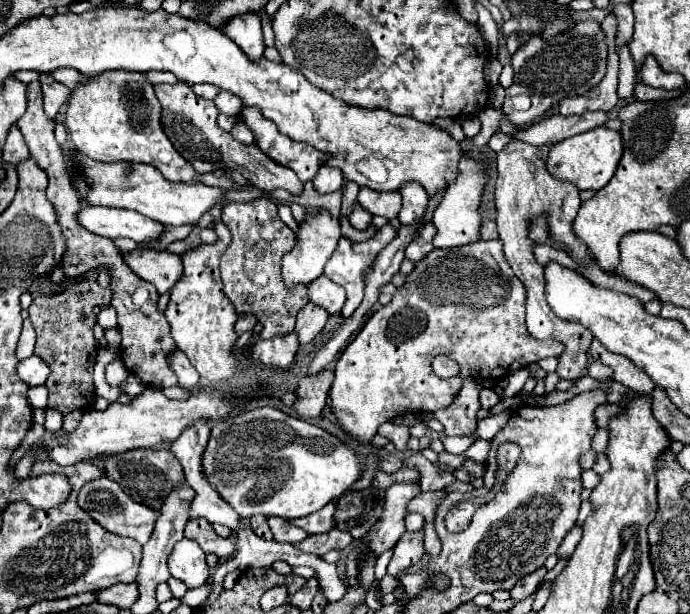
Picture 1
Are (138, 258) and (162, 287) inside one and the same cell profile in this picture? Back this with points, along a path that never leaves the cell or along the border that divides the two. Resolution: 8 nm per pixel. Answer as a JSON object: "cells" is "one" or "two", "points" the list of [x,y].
{"cells":"one","points":[[154,270]]}

